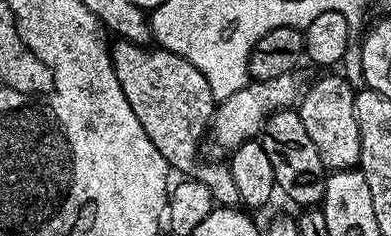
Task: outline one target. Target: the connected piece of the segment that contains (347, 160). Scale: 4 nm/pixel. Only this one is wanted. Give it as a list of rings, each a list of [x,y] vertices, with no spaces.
[[[336,76],[323,81],[312,91],[311,97],[303,105],[301,117],[305,128],[309,128],[309,136],[317,147],[317,153],[321,155],[321,161],[332,176],[346,176],[354,174],[363,165],[363,133],[361,132],[361,120],[357,120],[357,104],[359,94],[342,76]]]

